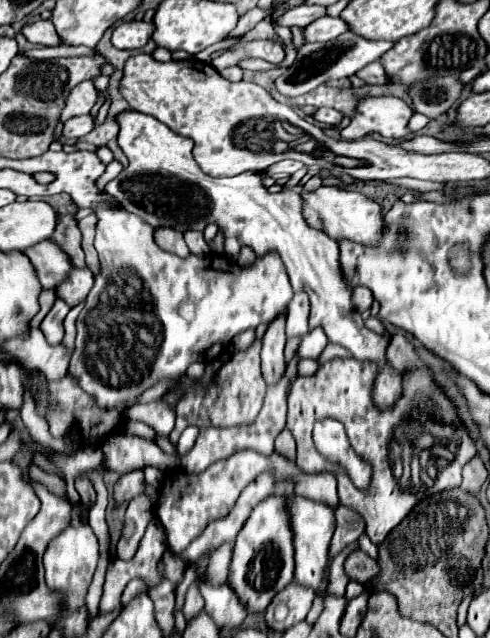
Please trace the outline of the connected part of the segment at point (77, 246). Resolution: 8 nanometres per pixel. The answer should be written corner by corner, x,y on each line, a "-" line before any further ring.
66,193
42,197
42,199
48,201
58,213
58,227
52,235
52,241
58,243
70,255
70,261
74,267
84,267
86,263
85,254
81,247
82,234
78,229
78,221
74,217
78,207
74,205
74,201
70,201
70,195
66,195

